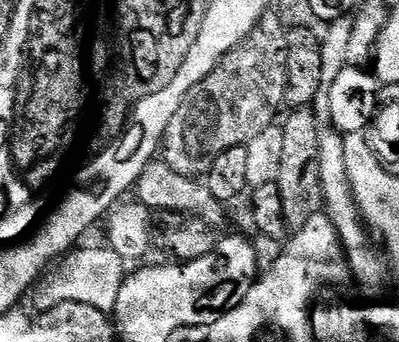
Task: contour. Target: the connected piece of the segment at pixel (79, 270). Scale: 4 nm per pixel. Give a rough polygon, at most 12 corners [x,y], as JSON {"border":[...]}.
{"border":[[80,246],[40,277],[37,313],[82,302],[115,313],[126,261]]}

